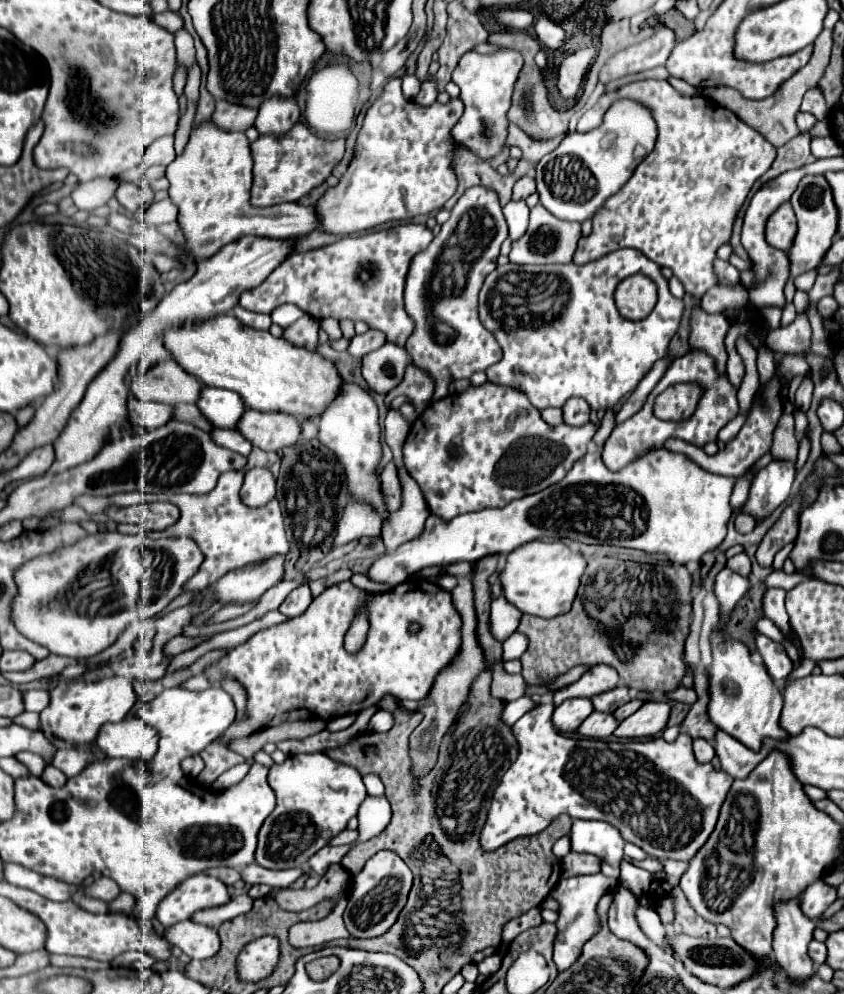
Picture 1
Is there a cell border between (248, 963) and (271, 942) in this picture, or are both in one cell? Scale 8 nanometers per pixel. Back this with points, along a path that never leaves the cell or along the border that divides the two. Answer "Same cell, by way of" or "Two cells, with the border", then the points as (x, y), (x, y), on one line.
Same cell, by way of (258, 946)

